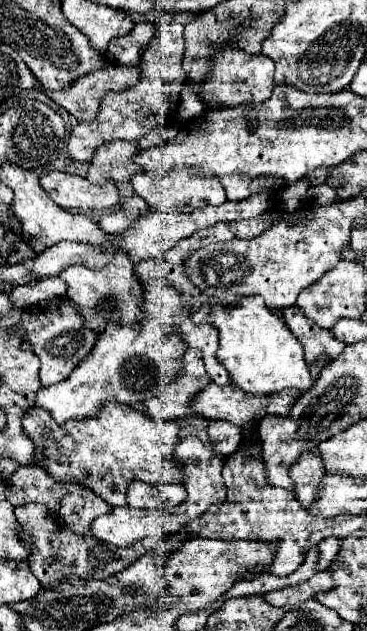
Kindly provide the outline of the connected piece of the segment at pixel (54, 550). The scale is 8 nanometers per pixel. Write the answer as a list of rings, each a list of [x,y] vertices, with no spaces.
[[[18,506],[16,516],[22,522],[22,526],[30,532],[34,548],[32,550],[32,560],[30,560],[30,570],[34,576],[42,582],[42,588],[56,588],[58,582],[62,582],[62,576],[80,576],[82,580],[106,580],[114,572],[120,572],[128,568],[134,560],[144,556],[148,550],[136,542],[134,546],[128,548],[112,548],[112,552],[106,552],[108,544],[96,540],[96,538],[82,538],[76,536],[74,532],[68,532],[64,522],[52,512],[44,512],[44,506]]]

